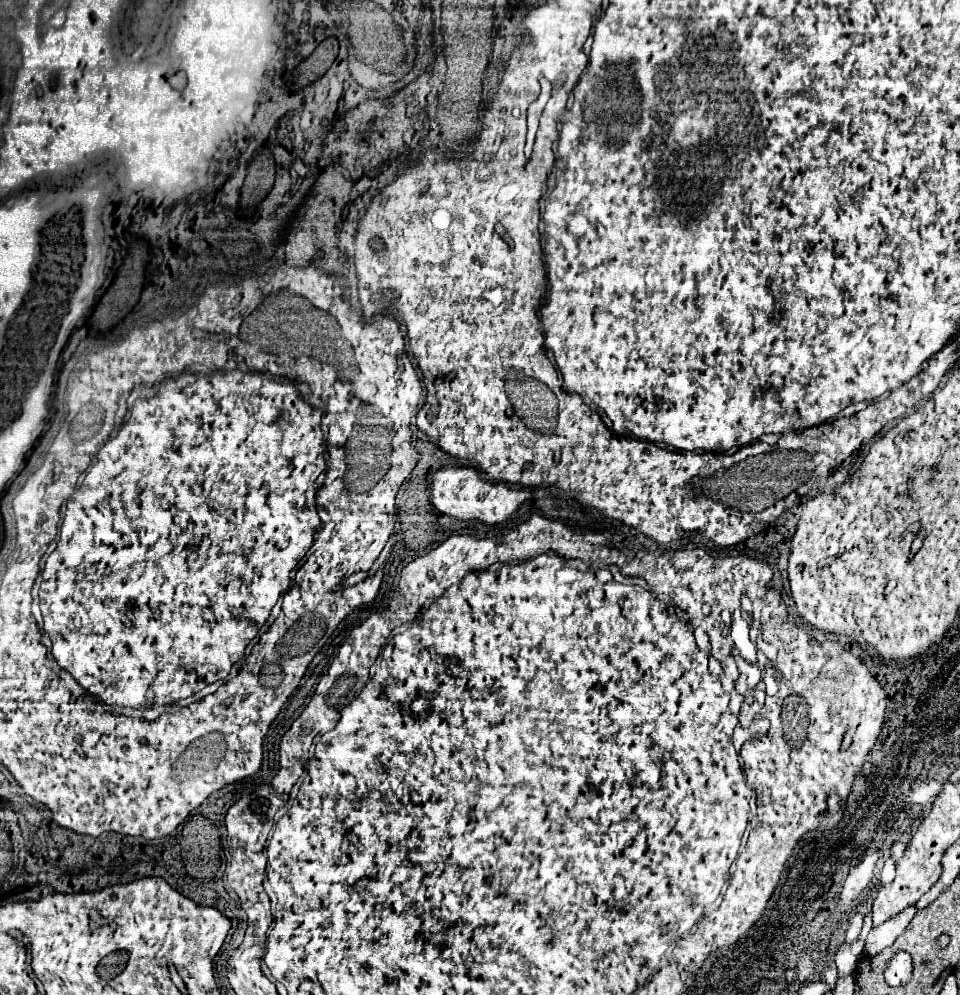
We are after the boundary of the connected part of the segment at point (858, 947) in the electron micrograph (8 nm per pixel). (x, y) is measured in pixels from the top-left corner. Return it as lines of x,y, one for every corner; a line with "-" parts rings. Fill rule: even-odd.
858,939
854,943
844,943
838,951
836,951
836,967
838,967
838,975
852,975
858,963
858,957
864,953
864,941

